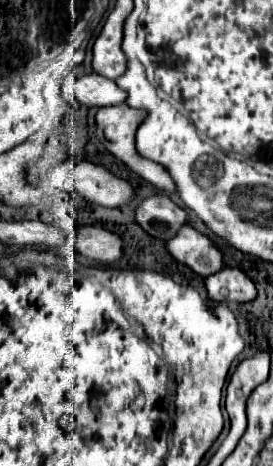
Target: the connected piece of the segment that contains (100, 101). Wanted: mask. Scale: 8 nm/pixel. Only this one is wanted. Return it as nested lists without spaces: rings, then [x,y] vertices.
[[[96,73],[80,75],[74,83],[74,95],[86,107],[116,105],[116,103],[124,103],[126,97],[126,93],[120,91],[120,87],[114,81],[104,79]]]

